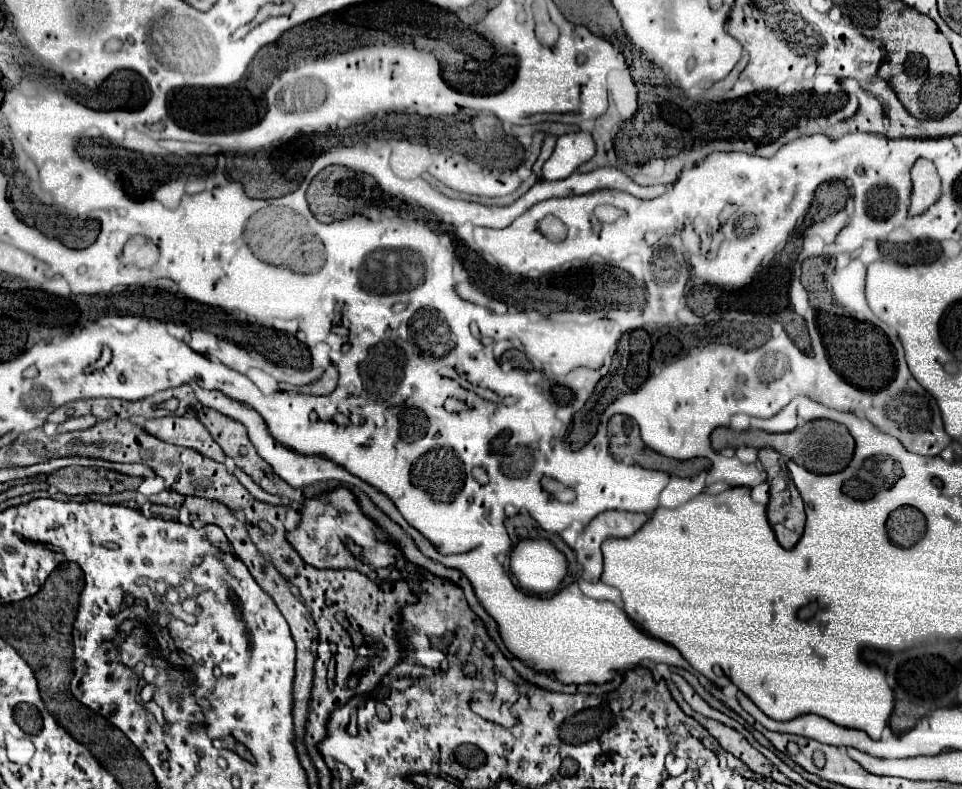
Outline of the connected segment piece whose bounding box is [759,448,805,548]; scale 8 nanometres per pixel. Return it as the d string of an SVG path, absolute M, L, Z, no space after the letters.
M761 448L759 450L759 462L761 468L767 474L767 482L769 482L769 504L767 504L767 516L769 516L769 524L779 540L779 544L783 548L793 548L799 538L803 536L803 526L805 526L805 512L803 512L803 500L799 496L799 492L795 490L795 484L791 482L789 470L787 470L787 460L785 456L781 456L777 450L773 448Z

